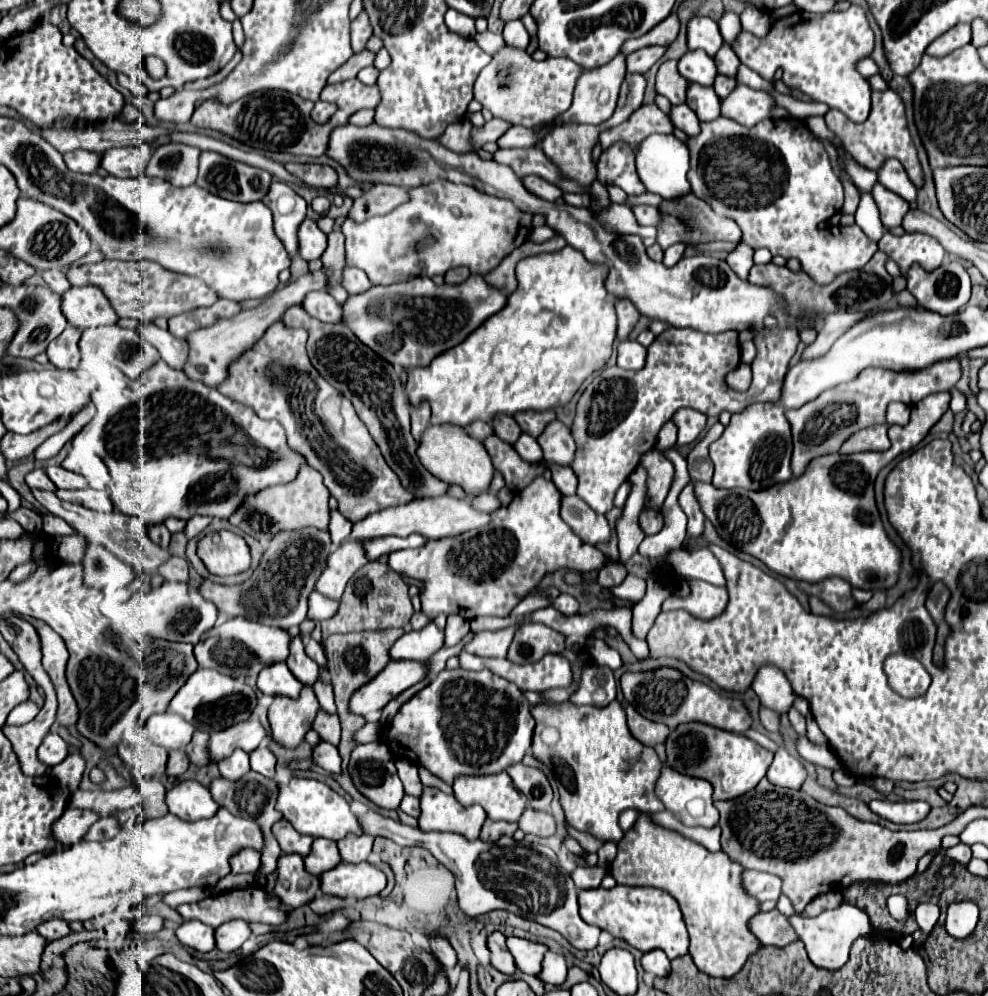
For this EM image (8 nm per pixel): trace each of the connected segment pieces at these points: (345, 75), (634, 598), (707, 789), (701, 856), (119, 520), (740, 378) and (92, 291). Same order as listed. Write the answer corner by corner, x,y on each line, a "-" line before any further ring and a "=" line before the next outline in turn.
364,50
362,54
354,54
346,64
342,64
338,70
334,70
334,74
330,74
328,84
336,84
336,82
342,82
342,80
356,78
356,74
358,74
362,68
372,66
374,56
376,56
376,54
370,52
370,50
=
628,574
628,578
616,586
616,588
610,588
610,592
616,596
616,598
626,598
630,602
640,602
646,594
646,584
642,578
636,578
632,574
=
666,764
662,768
662,774
656,782
656,796
664,802
666,810
674,812
686,826
716,826
718,824
718,810
714,808
712,800
712,784
700,778
682,776
676,770
670,770
=
642,814
636,820
636,824
618,842
618,856
612,862
610,872
618,884
660,888
660,890
670,892
678,900
680,910
684,914
684,922
688,926
688,934
690,934
690,956
694,958
694,964
704,974
716,976
716,978
732,978
736,972
740,972
744,962
752,954
756,954
756,950
760,950
762,944
750,932
750,926
748,926
750,918
754,918
760,912
760,902
744,890
744,882
742,882
744,868
738,862
732,862
728,858
728,854
724,854
722,850
712,854
704,846
700,846
676,832
656,826
646,814
=
32,490
34,492
34,498
54,516
66,520
78,534
86,536
86,540
91,543
99,543
104,546
106,550
110,550
116,558
120,558
122,562
130,564
136,572
136,576
140,576
142,572
146,574
154,574
156,568
170,558
170,554
160,548
158,544
154,544
150,538
148,538
148,528
146,524
142,524
136,516
124,516
120,512
112,512
112,514
105,514
104,512
92,512
84,506
78,506
78,504
70,504
70,502
64,502
60,498
56,498
56,494
52,492
44,492
44,490
=
740,362
740,366
736,370
732,370
730,374
726,374
726,384
732,390
736,390
736,392
746,392
748,386
750,386
750,378
752,378
750,366
744,364
744,362
=
96,286
70,288
62,296
62,312
78,330
110,326
118,322
118,314
112,310
112,304

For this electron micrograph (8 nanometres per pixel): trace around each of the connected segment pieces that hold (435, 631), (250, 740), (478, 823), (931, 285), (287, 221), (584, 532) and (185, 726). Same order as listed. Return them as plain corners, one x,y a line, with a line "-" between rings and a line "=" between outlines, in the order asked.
434,622
416,632
406,632
390,650
392,660
428,660
444,646
444,630
=
248,718
244,722
236,722
230,728
224,728
210,736
210,760
218,762
230,756
236,748
244,752
252,752
266,738
266,730
258,718
=
424,786
420,796
422,814
418,818
420,830
430,832
456,832
474,840
480,836
480,828
486,820
482,806
462,806
454,794
444,794
438,788
=
960,260
944,262
932,272
912,264
906,280
918,304
938,314
956,314
970,300
970,276
=
272,182
264,204
274,214
274,230
290,258
298,256
298,228
306,218
308,204
286,182
=
562,496
562,518
572,526
572,530
588,544
608,542
612,530
608,520
596,514
588,504
584,504
578,496
=
172,712
150,716
146,722
146,730
154,744
164,746
168,750
184,748
194,734
192,724
186,722
180,714
172,714

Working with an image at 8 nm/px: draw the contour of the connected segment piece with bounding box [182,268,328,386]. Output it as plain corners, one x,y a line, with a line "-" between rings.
322,270
318,272
310,272
306,276
300,276
298,280
286,284
282,290
276,290
270,298
264,300
264,304
260,304
258,308
252,308
252,310
244,310
240,312
238,316
230,318
230,320
220,320
216,322
214,326
210,328
200,328
196,332
192,332
188,336
188,344
190,344
190,356
188,356
188,362
184,364
184,372
192,378
192,380
202,380
204,384
208,386
218,386
226,374
228,374
228,364
232,360
236,360
244,350
252,348
254,342
264,334
264,330
282,318
284,310
288,310
290,306
294,304
300,304
304,300
304,296
312,290
320,290
324,288
328,282
328,274

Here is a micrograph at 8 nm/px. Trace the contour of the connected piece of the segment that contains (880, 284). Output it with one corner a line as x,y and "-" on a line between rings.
878,250
872,260
860,268
860,270
854,270
854,272
846,272
846,274
840,274
836,276
830,284
818,284
814,282
806,272
798,270
798,272
792,272
788,266
776,266
776,264
756,264
752,266
750,270
750,276
748,276
748,282
752,284
762,284
762,286
768,286
772,288
774,292
778,294
784,294
786,300
798,308
806,308
812,306
812,310
820,310
820,312
826,312
830,314
832,310
852,310
852,312
864,312
864,310
880,310
880,308
892,308
894,304
894,288
892,288
892,276
886,272
886,262
888,262
888,256

